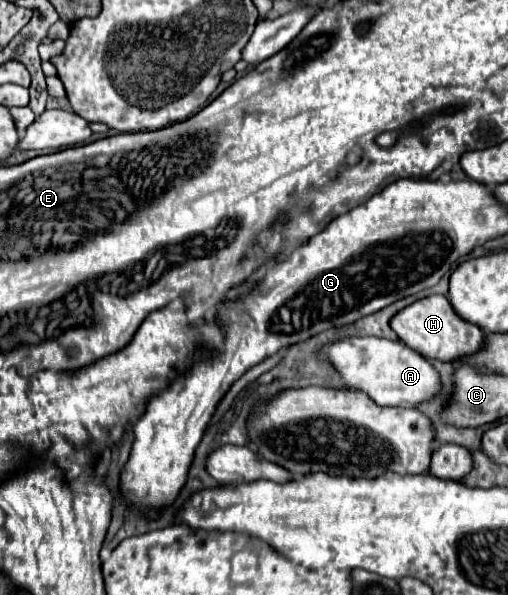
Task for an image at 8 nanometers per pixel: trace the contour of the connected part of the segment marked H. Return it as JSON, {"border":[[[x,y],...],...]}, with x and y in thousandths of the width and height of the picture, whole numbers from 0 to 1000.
{"border":[[[846,496],[803,513],[768,539],[768,546],[783,560],[783,566],[815,590],[831,593],[843,603],[878,610],[902,610],[902,603],[941,593],[957,570],[953,556],[941,546],[913,539],[909,533],[902,533],[902,526],[894,526],[886,506],[874,496]]]}

